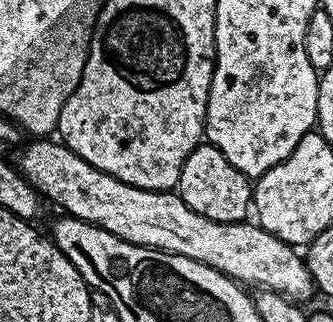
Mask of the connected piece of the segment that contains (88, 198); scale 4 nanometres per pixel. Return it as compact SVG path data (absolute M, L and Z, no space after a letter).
M42 136L37 140L30 140L30 143L27 141L21 147L22 155L19 156L18 162L16 161L16 166L21 170L23 178L38 191L43 199L51 198L62 209L59 211L65 212L69 217L90 222L93 226L104 228L137 246L152 246L156 250L166 250L170 254L188 256L192 260L204 263L205 266L216 268L221 274L227 274L239 284L251 282L252 285L258 286L254 288L274 290L277 294L289 298L291 302L306 304L310 297L315 297L316 287L306 267L305 257L295 247L272 236L263 226L250 220L245 222L208 220L208 216L200 216L200 212L188 208L188 204L184 204L184 200L177 193L164 190L141 190L124 184L116 180L116 176L76 156L76 152L69 150L61 141L49 142L50 140L49 137Z

